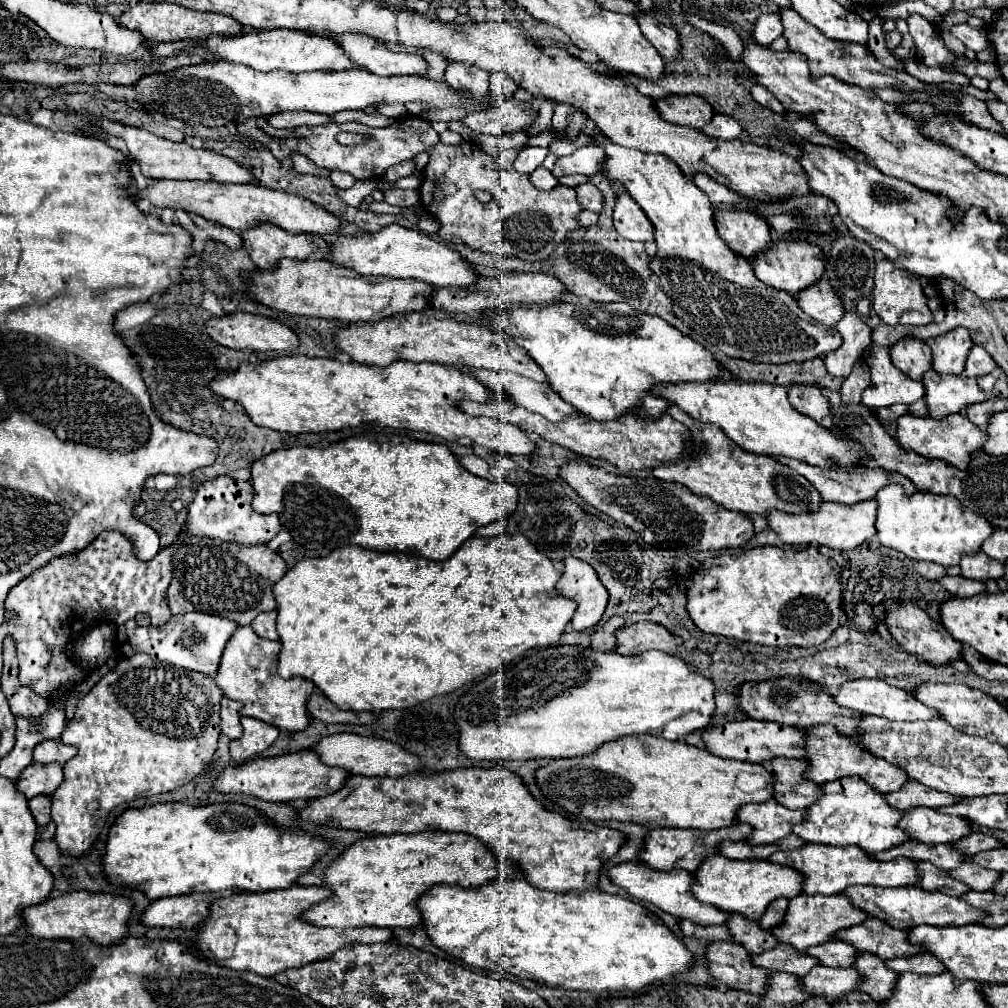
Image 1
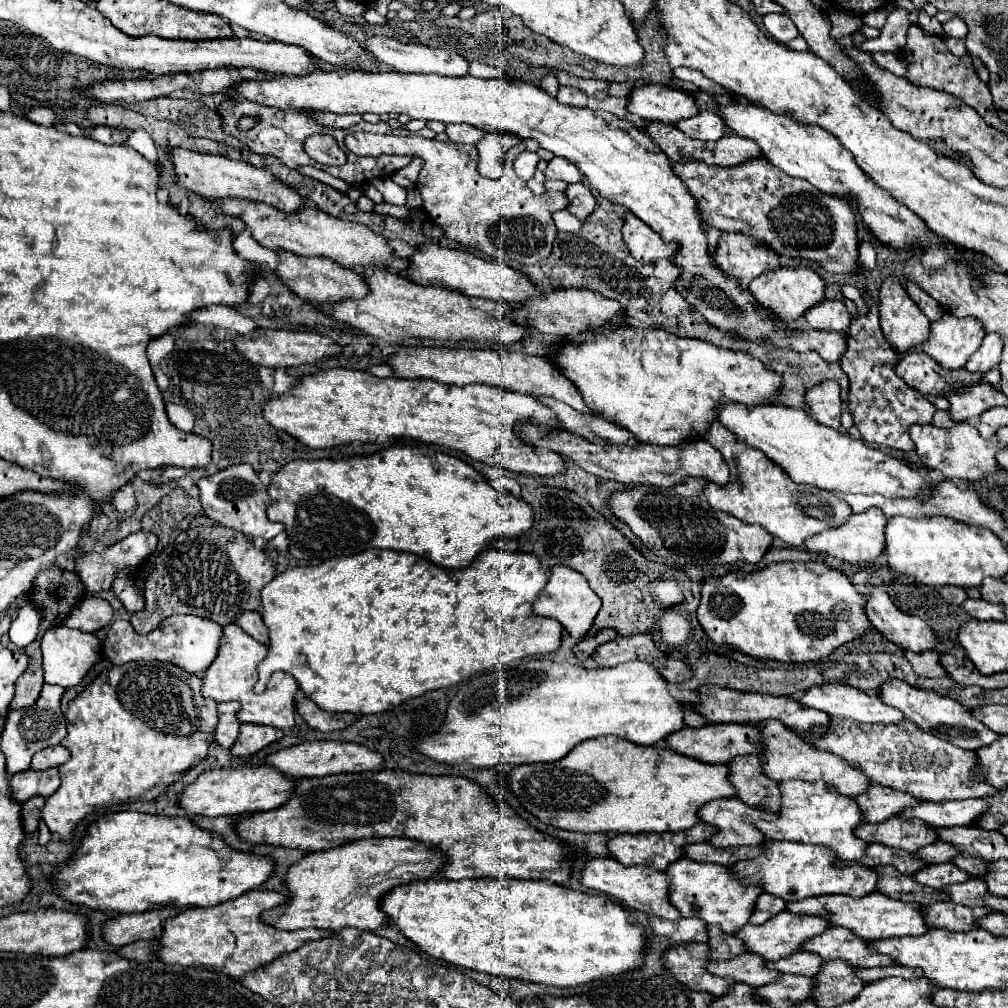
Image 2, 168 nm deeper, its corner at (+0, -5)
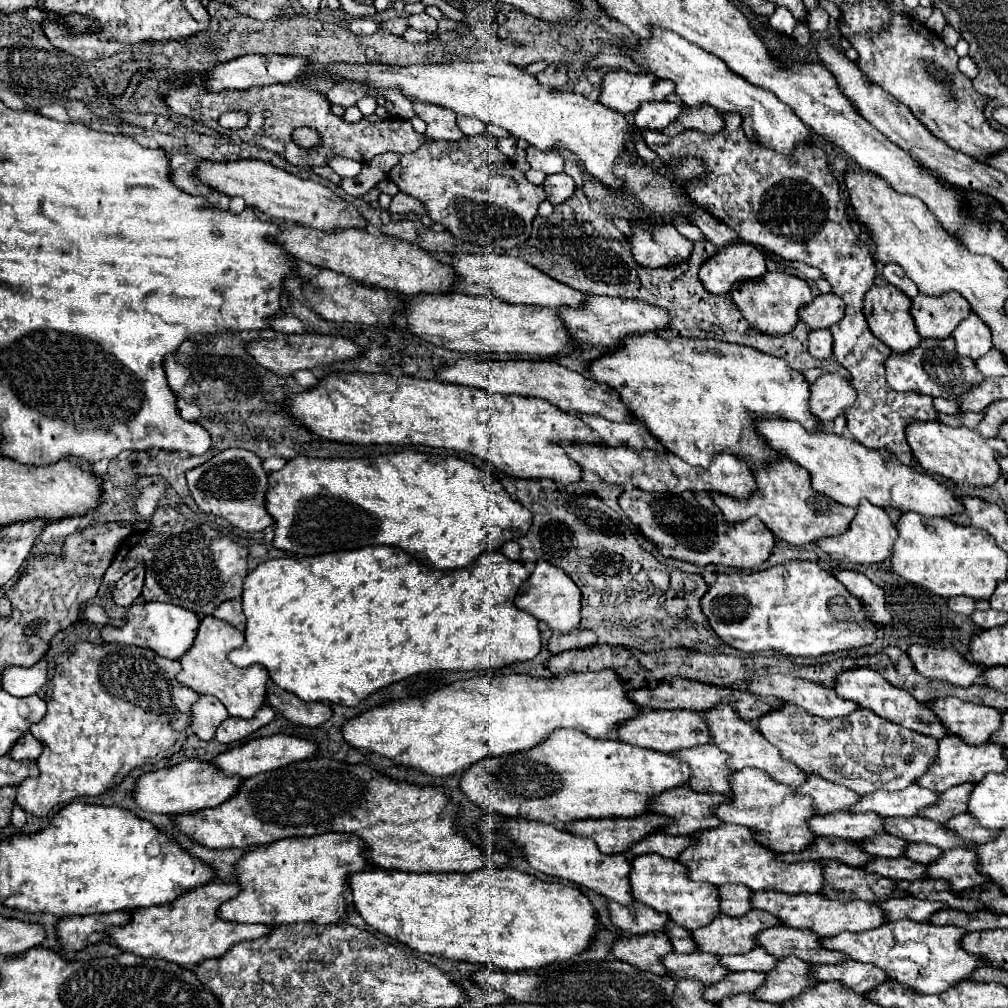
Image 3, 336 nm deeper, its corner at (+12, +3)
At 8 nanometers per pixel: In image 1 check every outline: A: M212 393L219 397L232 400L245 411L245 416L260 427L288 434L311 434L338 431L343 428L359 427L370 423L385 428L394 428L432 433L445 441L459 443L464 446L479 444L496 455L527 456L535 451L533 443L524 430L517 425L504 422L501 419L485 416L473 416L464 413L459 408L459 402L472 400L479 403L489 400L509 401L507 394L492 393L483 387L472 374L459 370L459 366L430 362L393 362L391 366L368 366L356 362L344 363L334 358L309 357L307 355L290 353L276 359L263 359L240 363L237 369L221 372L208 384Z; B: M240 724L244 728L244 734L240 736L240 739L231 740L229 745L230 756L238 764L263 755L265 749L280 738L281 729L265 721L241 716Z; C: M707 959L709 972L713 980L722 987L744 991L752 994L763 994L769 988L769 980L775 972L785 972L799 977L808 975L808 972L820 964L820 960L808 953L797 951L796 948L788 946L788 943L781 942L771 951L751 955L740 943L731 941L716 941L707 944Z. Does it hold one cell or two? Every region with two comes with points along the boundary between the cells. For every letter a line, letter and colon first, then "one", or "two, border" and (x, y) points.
A: one
B: one
C: two, border (753, 955), (751, 959), (758, 966), (774, 972)

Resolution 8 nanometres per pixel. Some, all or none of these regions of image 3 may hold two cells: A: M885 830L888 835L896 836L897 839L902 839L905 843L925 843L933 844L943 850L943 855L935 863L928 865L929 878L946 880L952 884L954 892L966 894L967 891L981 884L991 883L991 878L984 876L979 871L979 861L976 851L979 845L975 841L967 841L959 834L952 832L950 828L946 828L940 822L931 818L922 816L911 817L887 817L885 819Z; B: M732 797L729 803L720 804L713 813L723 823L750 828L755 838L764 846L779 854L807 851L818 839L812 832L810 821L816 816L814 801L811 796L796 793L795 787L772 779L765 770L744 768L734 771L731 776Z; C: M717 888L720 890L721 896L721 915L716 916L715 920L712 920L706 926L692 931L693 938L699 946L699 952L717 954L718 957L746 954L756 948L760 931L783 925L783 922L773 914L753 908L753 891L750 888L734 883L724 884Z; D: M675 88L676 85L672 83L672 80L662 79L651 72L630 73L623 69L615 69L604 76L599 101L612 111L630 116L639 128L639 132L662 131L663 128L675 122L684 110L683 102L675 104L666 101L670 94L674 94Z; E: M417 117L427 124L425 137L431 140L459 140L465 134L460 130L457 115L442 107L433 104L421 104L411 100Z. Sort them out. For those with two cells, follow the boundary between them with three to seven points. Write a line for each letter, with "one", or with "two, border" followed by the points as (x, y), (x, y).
A: two, border (943, 850), (962, 847), (975, 852)
B: one
C: two, border (753, 908), (739, 916), (721, 914)
D: two, border (665, 101), (644, 102), (631, 117)
E: one

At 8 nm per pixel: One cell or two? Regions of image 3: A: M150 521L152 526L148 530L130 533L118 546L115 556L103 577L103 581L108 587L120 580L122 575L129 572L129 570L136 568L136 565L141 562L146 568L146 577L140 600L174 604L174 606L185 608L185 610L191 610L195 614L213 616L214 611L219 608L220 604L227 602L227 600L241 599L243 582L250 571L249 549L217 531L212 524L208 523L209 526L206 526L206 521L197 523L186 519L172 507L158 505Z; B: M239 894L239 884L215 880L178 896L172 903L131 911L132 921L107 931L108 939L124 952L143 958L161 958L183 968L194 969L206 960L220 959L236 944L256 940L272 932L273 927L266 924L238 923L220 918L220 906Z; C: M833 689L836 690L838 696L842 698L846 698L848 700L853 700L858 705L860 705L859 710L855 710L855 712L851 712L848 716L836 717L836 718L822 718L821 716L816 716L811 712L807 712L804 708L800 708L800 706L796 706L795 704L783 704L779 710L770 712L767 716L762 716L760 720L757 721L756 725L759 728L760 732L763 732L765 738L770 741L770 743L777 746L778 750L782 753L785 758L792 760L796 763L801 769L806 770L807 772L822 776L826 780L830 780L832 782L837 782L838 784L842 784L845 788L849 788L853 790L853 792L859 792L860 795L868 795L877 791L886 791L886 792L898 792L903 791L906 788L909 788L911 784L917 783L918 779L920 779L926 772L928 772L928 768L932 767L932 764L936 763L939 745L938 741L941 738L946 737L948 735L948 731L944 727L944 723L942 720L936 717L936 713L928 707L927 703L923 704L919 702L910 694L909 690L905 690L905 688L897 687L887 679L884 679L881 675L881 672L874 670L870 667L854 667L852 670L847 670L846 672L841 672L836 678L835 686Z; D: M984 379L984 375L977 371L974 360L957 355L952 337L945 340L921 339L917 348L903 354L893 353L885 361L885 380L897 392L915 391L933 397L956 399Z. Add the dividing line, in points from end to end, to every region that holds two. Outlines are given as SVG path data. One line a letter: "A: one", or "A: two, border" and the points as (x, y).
A: one
B: one
C: two, border (860, 708), (868, 707), (881, 717), (925, 735), (932, 735), (938, 740)
D: one

